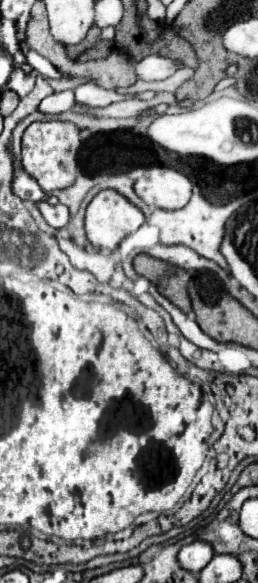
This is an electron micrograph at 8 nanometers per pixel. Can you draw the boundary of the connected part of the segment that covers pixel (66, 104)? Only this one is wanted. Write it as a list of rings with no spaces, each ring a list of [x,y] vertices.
[[[66,90],[66,92],[56,92],[56,94],[50,94],[48,98],[44,98],[42,104],[38,106],[38,110],[42,110],[44,114],[60,114],[60,112],[72,110],[74,104],[76,104],[74,92]]]

